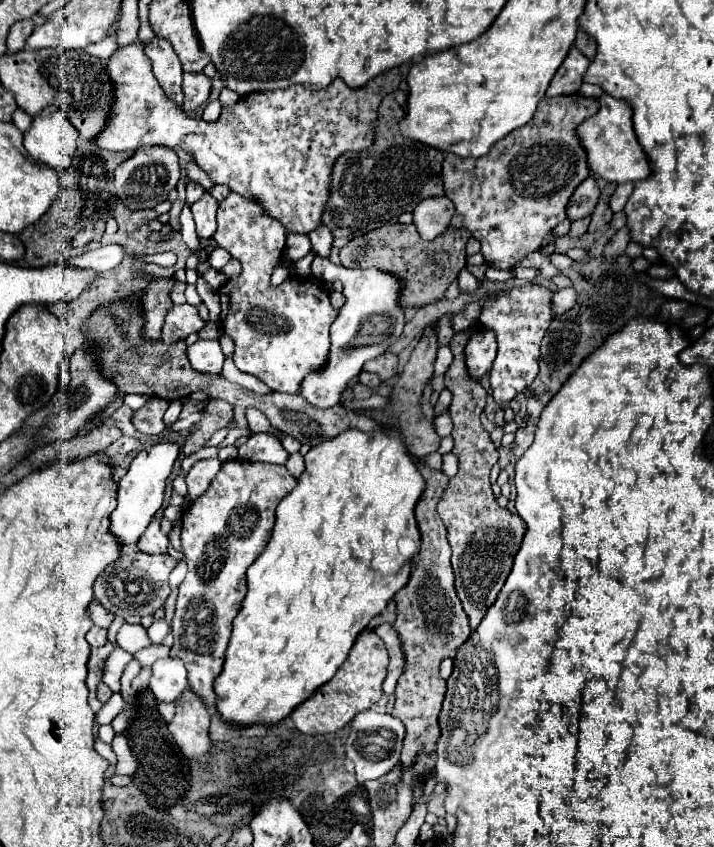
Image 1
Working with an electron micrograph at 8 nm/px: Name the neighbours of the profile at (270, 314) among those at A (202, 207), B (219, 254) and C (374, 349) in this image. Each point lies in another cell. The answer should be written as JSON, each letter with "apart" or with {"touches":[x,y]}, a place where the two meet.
{"A":{"touches":[216,220]},"B":{"touches":[226,249]},"C":{"touches":[327,351]}}

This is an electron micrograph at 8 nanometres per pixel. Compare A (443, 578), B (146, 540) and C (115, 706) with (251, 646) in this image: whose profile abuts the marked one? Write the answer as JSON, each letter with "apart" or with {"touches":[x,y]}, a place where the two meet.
{"A":{"touches":[415,510]},"B":"apart","C":"apart"}

